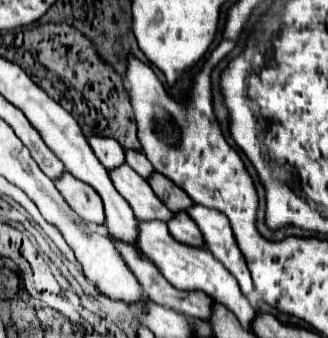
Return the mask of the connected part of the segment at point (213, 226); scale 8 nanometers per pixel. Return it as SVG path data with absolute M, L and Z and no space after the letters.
M193 204L187 214L193 218L193 222L197 222L203 240L205 240L205 248L223 262L223 266L237 278L241 292L249 294L253 290L253 282L251 282L251 274L245 266L245 260L237 248L237 242L233 238L229 220L217 212L217 210L209 210L201 204Z

